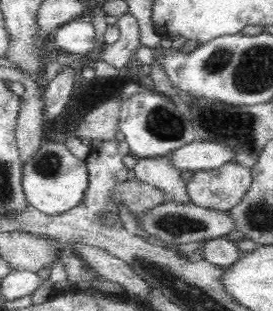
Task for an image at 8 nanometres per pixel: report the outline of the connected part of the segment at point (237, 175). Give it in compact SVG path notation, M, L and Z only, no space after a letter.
M229 162L219 169L195 171L186 183L186 189L193 204L228 211L250 190L251 180L249 168Z

